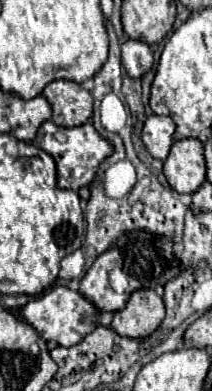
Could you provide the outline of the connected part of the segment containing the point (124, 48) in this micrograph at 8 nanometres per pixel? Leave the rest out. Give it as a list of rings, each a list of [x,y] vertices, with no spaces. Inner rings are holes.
[[[125,41],[121,45],[121,63],[131,79],[141,79],[153,67],[151,47],[141,41]]]

